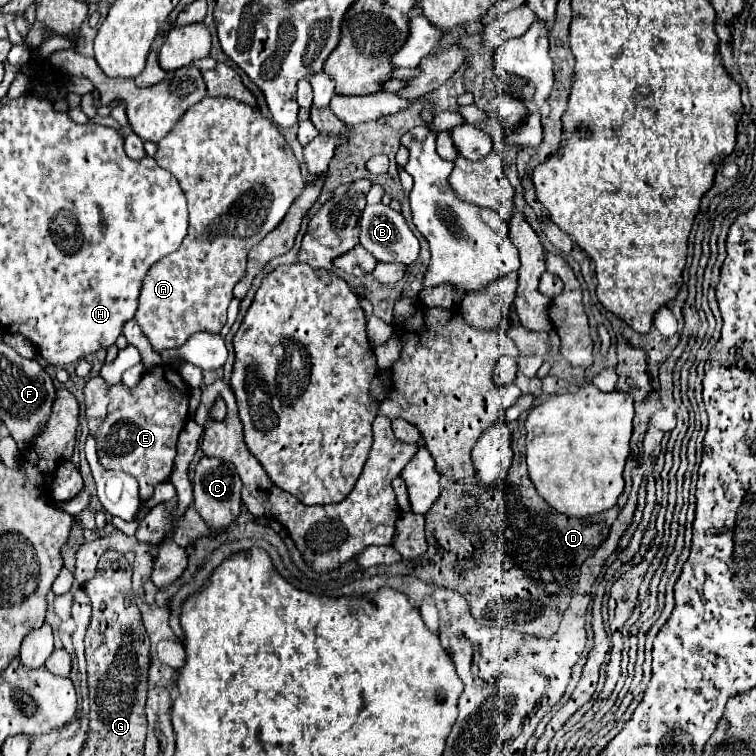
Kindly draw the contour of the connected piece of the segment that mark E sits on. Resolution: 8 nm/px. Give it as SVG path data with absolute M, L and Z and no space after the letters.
M157 366L143 374L143 380L127 388L109 386L103 378L89 378L85 384L85 406L89 430L97 440L99 464L103 468L123 470L139 478L141 498L149 500L157 484L169 480L177 454L177 438L187 422L189 386L175 368Z

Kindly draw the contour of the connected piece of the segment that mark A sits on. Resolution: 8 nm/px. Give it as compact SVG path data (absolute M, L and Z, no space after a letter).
M207 96L203 102L195 104L195 108L185 112L183 120L175 126L175 132L159 142L159 150L153 158L177 178L189 206L189 232L179 250L159 260L145 274L139 310L135 314L135 320L151 346L161 352L181 348L197 332L221 332L227 322L227 306L233 300L233 286L245 278L249 250L277 228L291 204L303 192L305 180L297 158L279 130L259 110L227 98Z

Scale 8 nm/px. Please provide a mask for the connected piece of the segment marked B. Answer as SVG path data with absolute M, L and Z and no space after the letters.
M377 204L377 206L365 206L361 214L361 246L367 248L379 262L401 262L401 264L415 264L419 258L419 240L409 230L405 218L401 212L391 210L389 206Z

